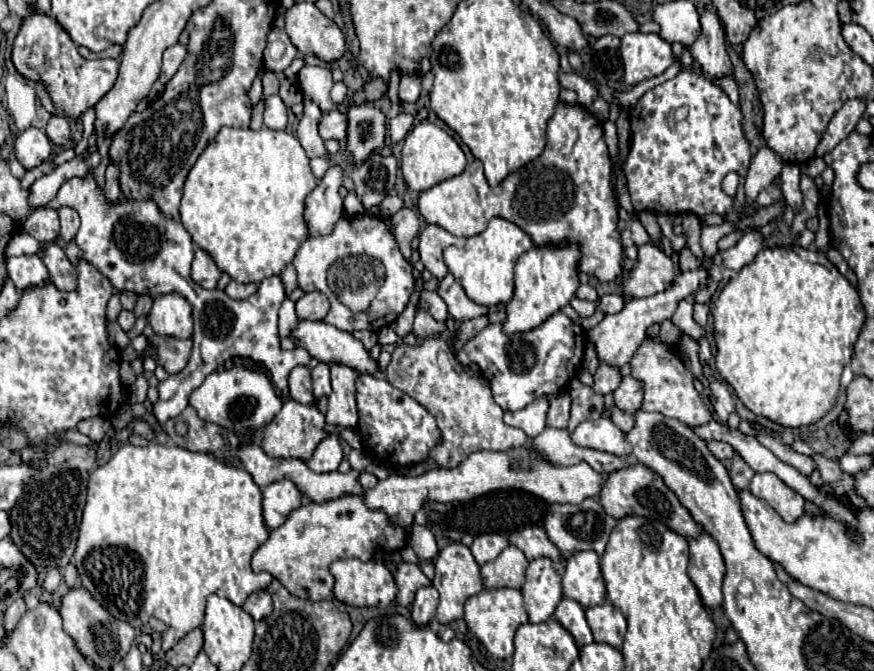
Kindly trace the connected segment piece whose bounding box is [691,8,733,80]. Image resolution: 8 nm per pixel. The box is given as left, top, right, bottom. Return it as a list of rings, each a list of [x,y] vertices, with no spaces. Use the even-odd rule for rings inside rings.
[[[699,8],[699,12],[701,12],[703,32],[697,38],[697,42],[691,46],[693,58],[701,64],[703,72],[711,80],[733,76],[733,64],[725,48],[725,32],[719,24],[719,18],[709,10]]]

